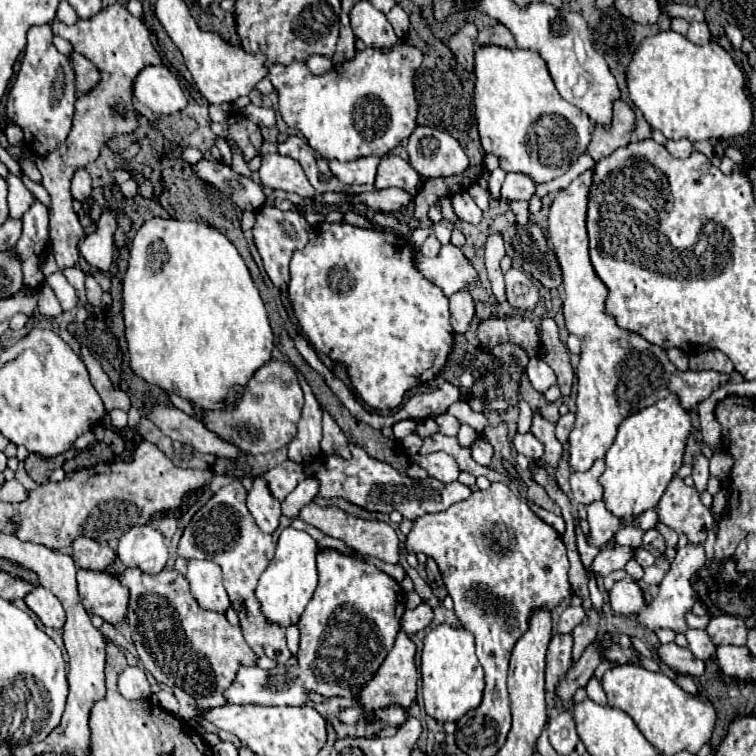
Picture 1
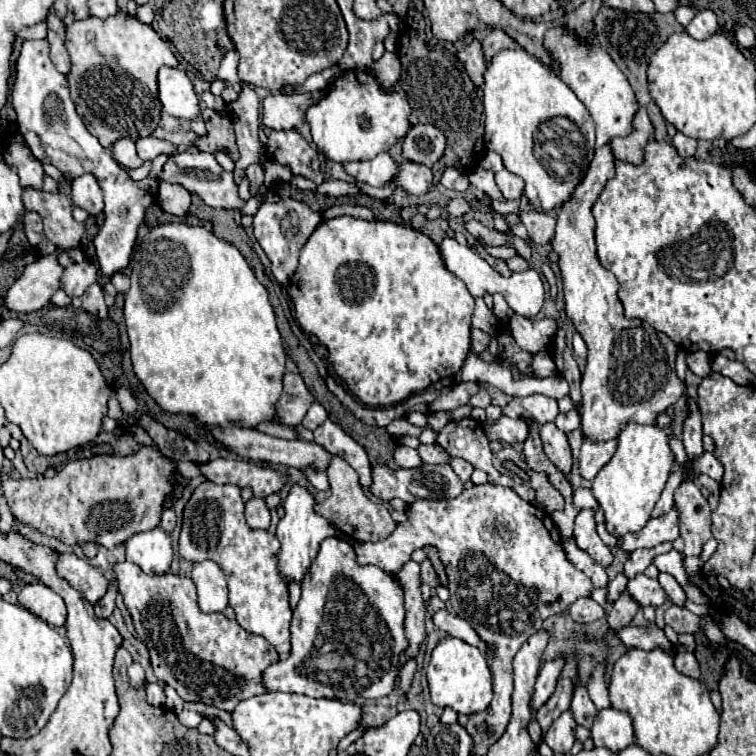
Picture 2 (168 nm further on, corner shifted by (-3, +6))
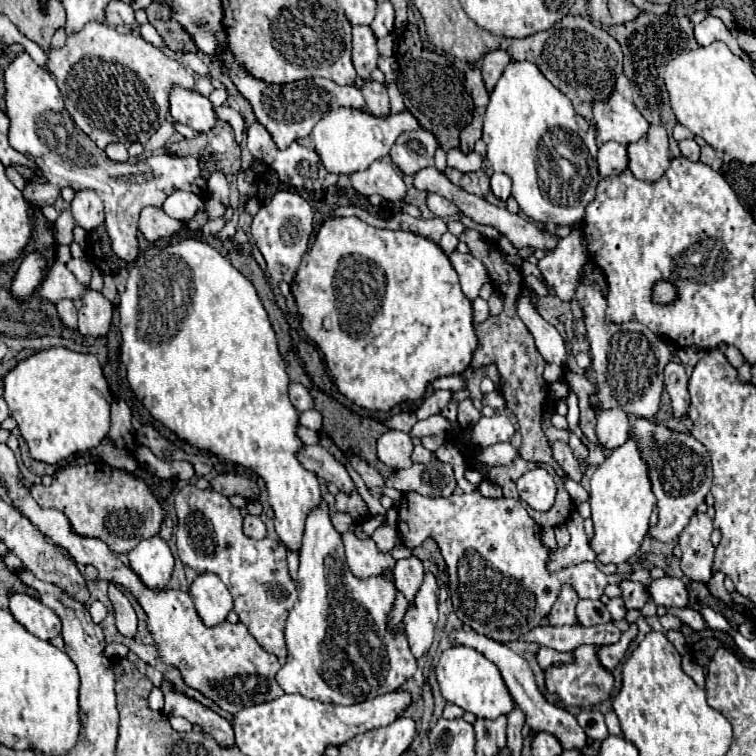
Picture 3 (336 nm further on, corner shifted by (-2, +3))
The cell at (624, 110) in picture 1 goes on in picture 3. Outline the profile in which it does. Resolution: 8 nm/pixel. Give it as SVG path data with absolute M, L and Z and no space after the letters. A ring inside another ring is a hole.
M651 125L643 141L631 143L627 147L629 169L641 181L657 181L671 165L671 151L667 141L667 131L663 125Z

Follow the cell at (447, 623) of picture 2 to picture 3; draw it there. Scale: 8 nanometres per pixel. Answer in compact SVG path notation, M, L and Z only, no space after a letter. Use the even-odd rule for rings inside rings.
M457 629L457 631L451 633L451 637L455 639L457 645L467 645L467 647L477 649L479 653L483 653L489 661L493 661L493 663L499 667L501 677L503 677L505 685L509 687L509 691L511 691L511 695L513 695L513 699L515 699L515 705L525 713L525 723L531 727L531 731L547 731L547 733L555 735L563 749L583 749L583 747L587 745L587 735L585 735L585 731L579 727L577 719L575 719L569 711L565 711L565 709L555 707L553 703L549 703L549 701L537 691L535 679L533 679L533 675L531 675L531 667L529 667L529 663L527 663L523 657L519 657L517 653L513 653L507 645L497 643L497 641L485 637L485 635L479 635L479 633L475 633L473 629L469 629L469 631Z

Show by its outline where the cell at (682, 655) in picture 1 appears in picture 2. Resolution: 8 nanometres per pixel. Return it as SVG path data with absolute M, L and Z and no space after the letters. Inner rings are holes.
M626 626L624 630L618 630L616 634L626 646L632 646L632 648L640 648L640 650L656 650L656 648L662 648L664 652L668 654L674 654L676 652L676 646L666 638L664 630L658 628L658 626L652 626L652 628L636 628L636 626Z

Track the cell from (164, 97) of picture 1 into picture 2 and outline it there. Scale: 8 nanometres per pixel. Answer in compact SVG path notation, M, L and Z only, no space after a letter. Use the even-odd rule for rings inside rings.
M162 66L158 70L158 98L162 110L182 120L194 120L200 114L198 96L182 68Z

